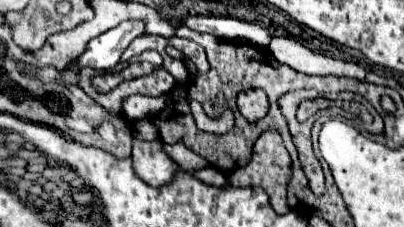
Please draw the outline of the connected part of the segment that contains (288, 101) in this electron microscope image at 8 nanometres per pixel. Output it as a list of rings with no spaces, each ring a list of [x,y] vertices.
[[[301,89],[301,91],[285,93],[285,95],[279,99],[279,109],[281,109],[281,113],[285,115],[285,119],[287,119],[289,129],[291,129],[293,135],[299,133],[299,135],[303,137],[303,131],[297,131],[297,129],[303,129],[303,125],[295,119],[295,111],[297,111],[299,103],[301,103],[303,99],[307,99],[307,97],[315,97],[315,93],[309,93],[309,91],[305,91],[305,89]]]

